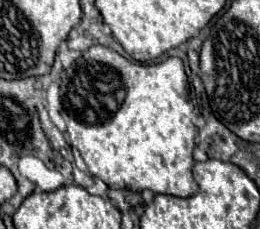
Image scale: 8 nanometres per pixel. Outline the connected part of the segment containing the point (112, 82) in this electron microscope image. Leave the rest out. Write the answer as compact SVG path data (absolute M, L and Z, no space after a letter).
M90 46L82 52L76 64L66 70L66 78L60 82L60 102L60 114L66 120L70 146L80 152L92 176L104 180L108 186L128 188L134 192L148 188L154 194L170 194L180 198L198 192L194 178L190 192L196 126L192 124L194 106L190 102L188 76L180 58L168 58L158 64L140 64L106 46Z

